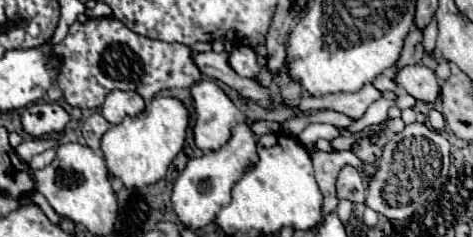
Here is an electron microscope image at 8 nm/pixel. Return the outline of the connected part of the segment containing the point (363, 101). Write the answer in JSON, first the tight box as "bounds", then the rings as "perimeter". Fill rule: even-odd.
{"bounds":[297,83,381,119],"perimeter":[[[369,83],[369,85],[363,85],[363,89],[357,93],[329,93],[329,95],[321,95],[321,97],[303,95],[297,111],[309,113],[309,111],[319,111],[319,109],[333,109],[333,111],[341,111],[353,119],[361,119],[365,115],[367,107],[373,101],[377,101],[379,97],[381,97],[381,93]]]}

